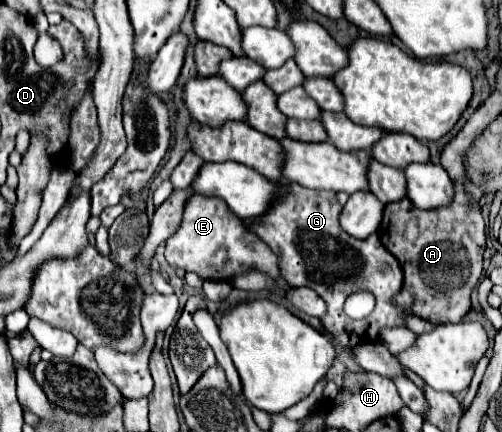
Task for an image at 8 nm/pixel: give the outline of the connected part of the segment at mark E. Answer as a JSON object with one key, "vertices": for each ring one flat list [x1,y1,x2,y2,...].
{"vertices":[[192,194,184,208,182,222,166,242,166,260,170,266,180,266,186,272,196,272,204,280,230,280,238,276,242,270,256,266,272,278,282,278,278,258,268,244,260,242,256,234,248,230,248,226,234,216,220,198,204,198,200,194]]}

